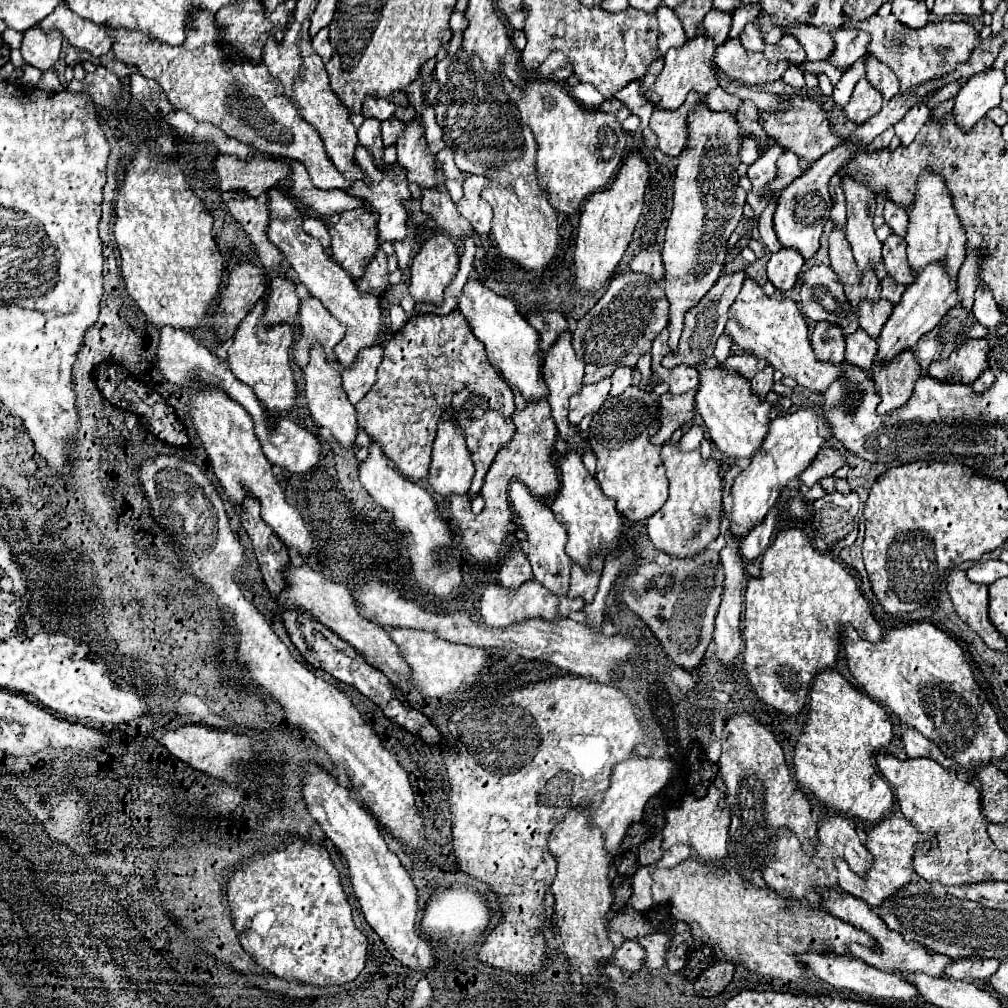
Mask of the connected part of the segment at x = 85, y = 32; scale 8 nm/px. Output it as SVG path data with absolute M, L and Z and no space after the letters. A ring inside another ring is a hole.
M58 6L54 10L38 23L44 32L59 30L78 51L88 51L95 57L100 57L110 50L114 38L108 34L106 28L94 28L90 20L78 16L67 6Z

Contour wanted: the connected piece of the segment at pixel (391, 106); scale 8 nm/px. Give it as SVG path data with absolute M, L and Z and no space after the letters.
M366 96L364 104L362 104L362 114L364 118L376 118L376 120L388 120L398 104L390 102L388 96L386 98L376 98L376 96Z

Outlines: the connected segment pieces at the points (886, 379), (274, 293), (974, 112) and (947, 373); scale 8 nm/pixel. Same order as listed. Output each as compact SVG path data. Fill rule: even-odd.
M912 350L894 356L894 360L874 360L872 380L882 398L878 410L882 414L900 408L910 398L916 380L920 378L920 364L914 360Z
M272 278L266 298L266 308L262 314L262 324L266 328L286 322L296 322L298 318L298 296L294 282L286 278Z
M986 70L972 76L958 92L954 104L954 118L962 130L974 128L978 120L986 116L988 110L1000 104L1000 90L1006 84L1002 70Z
M968 340L964 346L956 348L946 360L934 360L928 368L928 376L940 382L952 384L972 384L988 366L986 366L988 342Z

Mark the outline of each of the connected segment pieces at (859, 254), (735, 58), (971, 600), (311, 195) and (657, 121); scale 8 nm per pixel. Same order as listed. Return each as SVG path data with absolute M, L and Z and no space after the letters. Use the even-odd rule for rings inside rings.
M842 174L842 188L846 196L848 216L846 216L846 238L852 246L854 260L860 270L874 268L880 262L880 240L874 234L872 216L876 204L876 192L852 178L850 174Z
M738 38L728 40L726 44L716 48L714 62L736 82L740 84L766 84L778 80L786 68L788 60L768 62L762 52L746 52Z
M952 570L946 578L946 590L960 620L966 622L988 648L1004 652L1006 640L994 632L988 618L988 586L966 580L962 570Z
M286 160L292 168L290 174L290 194L296 198L296 202L316 210L320 216L334 216L344 210L352 210L358 206L364 206L364 200L348 196L344 190L318 190L318 188L304 188L304 180L310 180L306 168L294 160Z
M692 92L678 110L654 108L650 128L656 134L658 148L664 156L676 158L686 146L686 112L690 112L690 108L694 108L700 98L702 96L698 96L698 92Z

